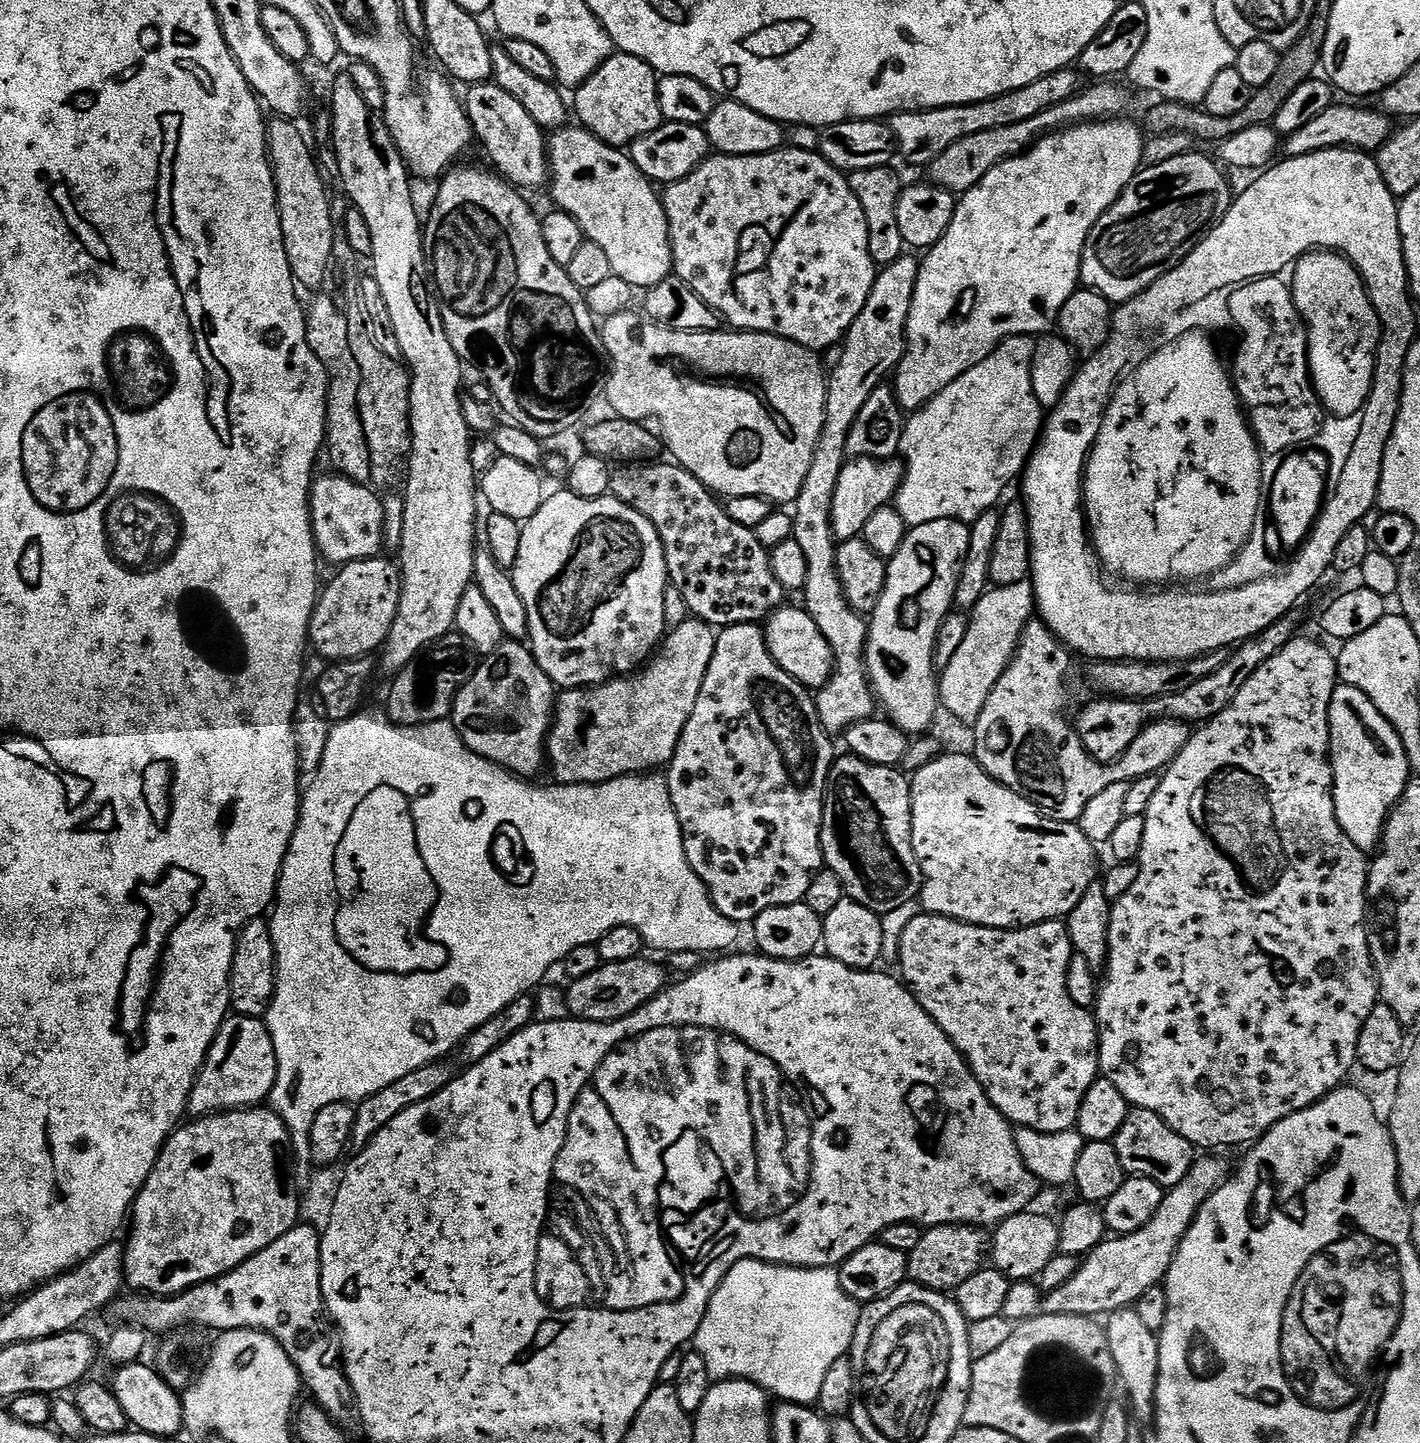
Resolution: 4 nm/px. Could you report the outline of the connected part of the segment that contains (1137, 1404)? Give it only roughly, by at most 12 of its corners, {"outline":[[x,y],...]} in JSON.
{"outline":[[1134,1308],[1109,1313],[1107,1341],[1134,1408],[1151,1421],[1159,1337]]}

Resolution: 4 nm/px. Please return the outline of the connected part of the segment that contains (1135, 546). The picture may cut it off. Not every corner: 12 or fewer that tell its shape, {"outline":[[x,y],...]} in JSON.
{"outline":[[1208,340],[1117,383],[1086,516],[1112,568],[1196,576],[1261,472]]}

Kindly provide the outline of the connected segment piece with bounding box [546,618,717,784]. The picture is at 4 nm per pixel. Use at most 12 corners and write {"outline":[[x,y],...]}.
{"outline":[[689,618],[639,670],[561,691],[562,784],[671,764],[716,637]]}

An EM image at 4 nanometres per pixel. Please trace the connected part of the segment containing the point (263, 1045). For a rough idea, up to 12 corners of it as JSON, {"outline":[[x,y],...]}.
{"outline":[[229,1015],[188,1096],[193,1117],[260,1106],[276,1081],[259,1016]]}

